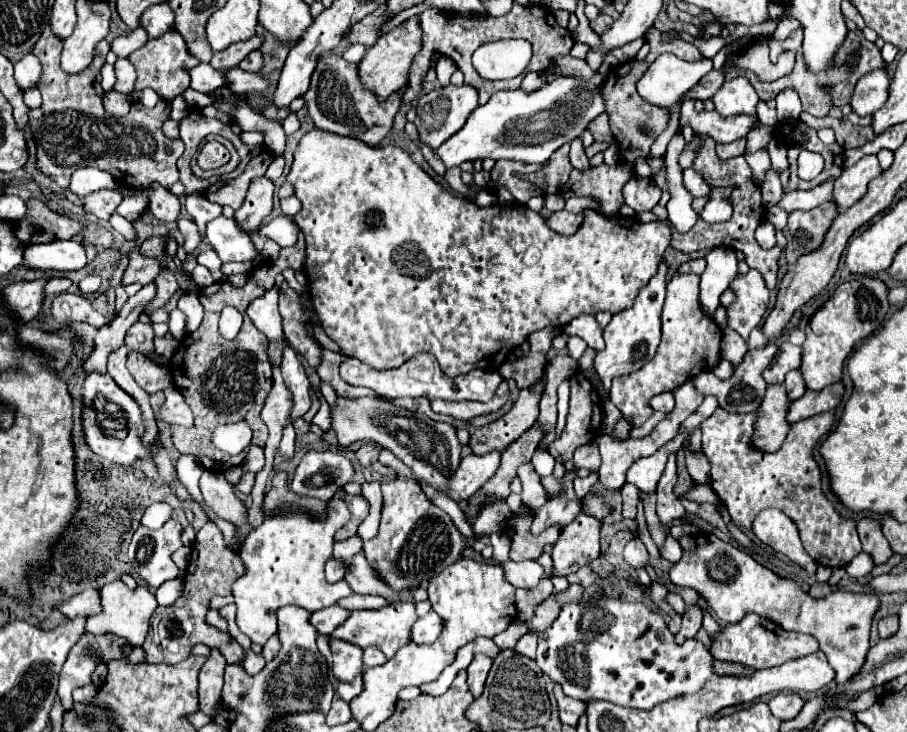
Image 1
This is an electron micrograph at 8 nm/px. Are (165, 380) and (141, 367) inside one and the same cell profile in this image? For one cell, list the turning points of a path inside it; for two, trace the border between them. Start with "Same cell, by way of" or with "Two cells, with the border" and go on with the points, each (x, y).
Same cell, by way of (154, 373)

